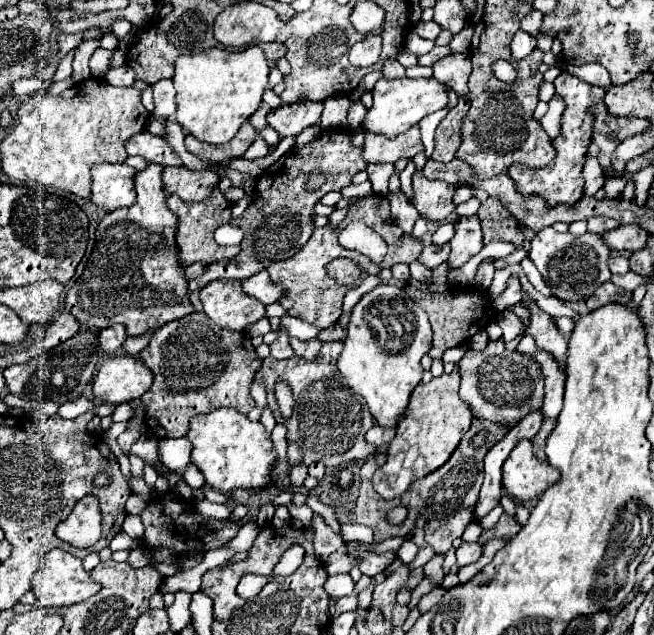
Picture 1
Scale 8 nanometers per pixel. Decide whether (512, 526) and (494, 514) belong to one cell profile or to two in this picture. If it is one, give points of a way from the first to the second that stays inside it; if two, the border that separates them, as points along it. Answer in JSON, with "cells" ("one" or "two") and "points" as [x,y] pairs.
{"cells":"two","points":[[483,532],[487,532],[491,529],[494,529],[495,525],[499,522],[499,519],[501,518],[501,515],[504,512]]}

